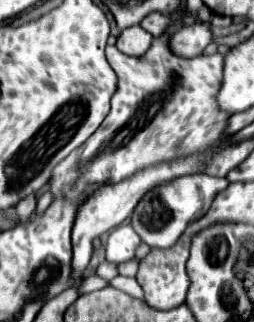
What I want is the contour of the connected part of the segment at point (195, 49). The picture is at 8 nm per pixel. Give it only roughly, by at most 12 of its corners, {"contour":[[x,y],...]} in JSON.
{"contour":[[196,20],[176,30],[170,46],[192,58],[214,40],[210,24]]}

